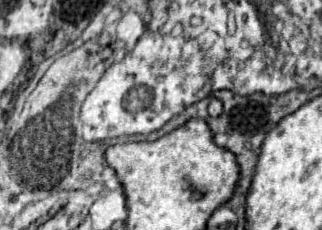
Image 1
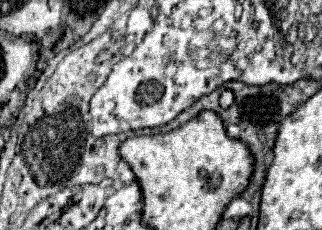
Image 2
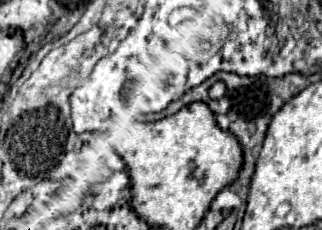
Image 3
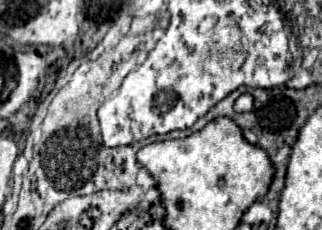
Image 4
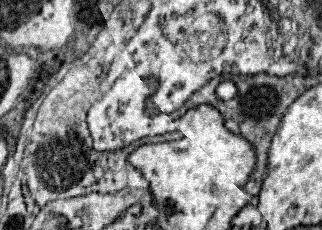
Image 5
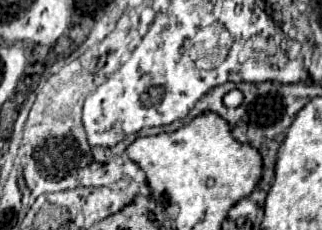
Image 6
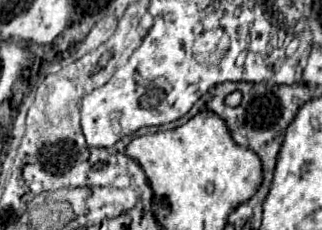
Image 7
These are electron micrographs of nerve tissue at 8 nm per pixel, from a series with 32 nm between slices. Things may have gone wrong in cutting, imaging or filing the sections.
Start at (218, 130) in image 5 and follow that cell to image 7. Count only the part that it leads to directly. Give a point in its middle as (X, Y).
(196, 176)

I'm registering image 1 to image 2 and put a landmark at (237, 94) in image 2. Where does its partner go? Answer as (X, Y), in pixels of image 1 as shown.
(226, 103)

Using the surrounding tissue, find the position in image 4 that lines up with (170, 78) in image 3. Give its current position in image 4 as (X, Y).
(195, 94)

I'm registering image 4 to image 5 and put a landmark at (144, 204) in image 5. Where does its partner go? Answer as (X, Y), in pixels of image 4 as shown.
(154, 202)

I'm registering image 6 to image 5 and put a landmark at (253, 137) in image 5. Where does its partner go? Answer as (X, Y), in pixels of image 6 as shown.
(258, 145)

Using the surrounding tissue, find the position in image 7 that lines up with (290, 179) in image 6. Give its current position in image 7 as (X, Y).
(288, 181)

